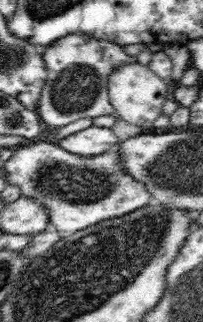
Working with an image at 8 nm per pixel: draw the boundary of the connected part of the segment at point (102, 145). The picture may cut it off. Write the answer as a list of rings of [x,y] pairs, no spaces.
[[[94,125],[57,141],[57,144],[66,151],[86,157],[106,153],[108,149],[113,149],[118,143],[120,143],[118,136],[112,128]]]

